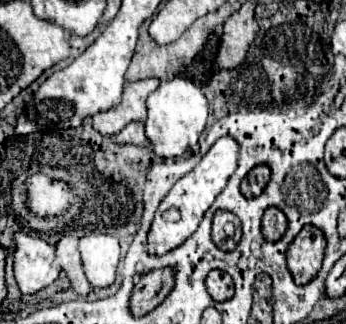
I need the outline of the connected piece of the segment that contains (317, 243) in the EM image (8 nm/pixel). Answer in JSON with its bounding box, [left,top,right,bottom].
[286,225,324,285]

